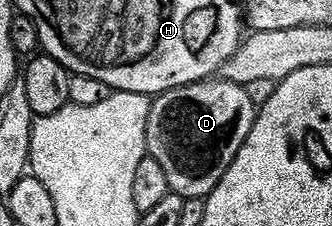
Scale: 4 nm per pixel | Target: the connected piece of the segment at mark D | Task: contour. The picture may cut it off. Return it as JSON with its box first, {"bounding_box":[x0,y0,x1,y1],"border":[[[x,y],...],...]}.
{"bounding_box":[146,79,257,199],"border":[[[219,79],[195,81],[191,85],[182,85],[162,93],[154,98],[155,106],[151,113],[146,114],[147,152],[150,160],[157,162],[161,171],[165,171],[171,192],[181,193],[187,199],[203,199],[215,190],[217,183],[221,183],[221,179],[229,171],[233,159],[237,159],[245,139],[249,139],[249,131],[253,131],[255,126],[257,104],[247,94],[246,87],[235,81],[215,80]]]}

